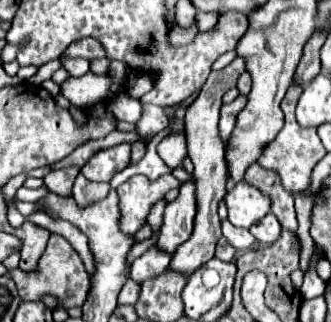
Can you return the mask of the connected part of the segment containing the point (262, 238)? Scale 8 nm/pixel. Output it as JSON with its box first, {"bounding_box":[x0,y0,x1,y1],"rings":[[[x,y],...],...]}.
{"bounding_box":[250,214,282,244],"rings":[[[268,214],[268,216],[264,216],[258,224],[254,224],[254,226],[250,228],[250,232],[256,236],[258,242],[262,242],[262,244],[272,244],[274,240],[280,238],[282,226],[278,226],[278,218],[274,218],[274,214]]]}

